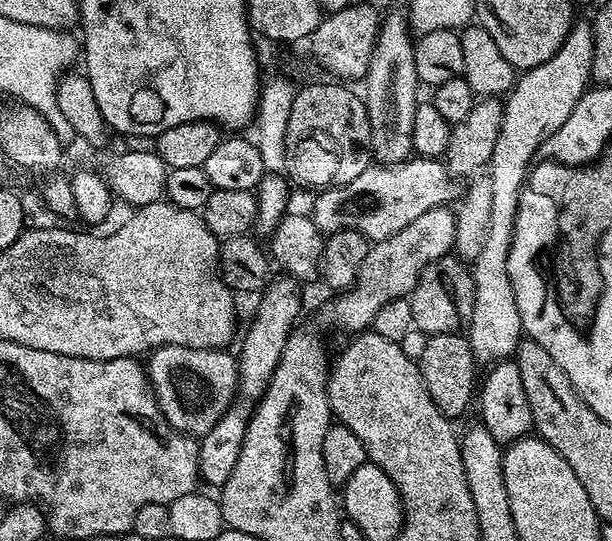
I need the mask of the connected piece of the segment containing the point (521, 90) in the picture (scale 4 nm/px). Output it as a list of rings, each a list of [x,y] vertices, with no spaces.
[[[575,23],[560,50],[556,50],[548,62],[540,62],[540,66],[525,69],[515,79],[513,88],[505,97],[500,138],[496,138],[496,150],[492,150],[488,165],[492,211],[489,214],[487,238],[484,239],[479,256],[472,261],[474,309],[468,325],[468,339],[479,365],[493,366],[500,360],[511,359],[524,339],[520,310],[516,310],[516,298],[512,294],[512,282],[508,278],[506,265],[514,237],[518,198],[527,183],[528,173],[535,163],[540,146],[548,137],[556,134],[564,122],[568,122],[568,114],[572,114],[588,90],[592,80],[590,71],[593,53],[593,27],[589,23]]]

